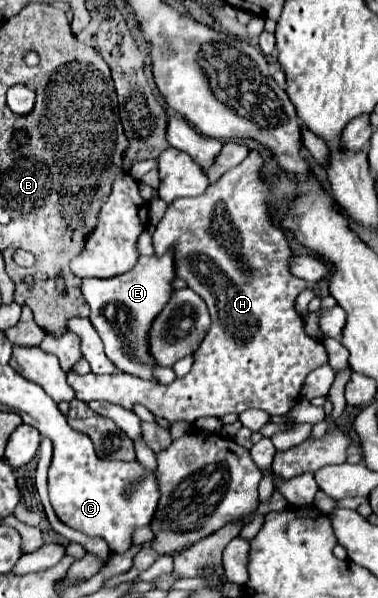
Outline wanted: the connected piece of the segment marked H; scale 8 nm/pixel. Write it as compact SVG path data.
M251 151L251 153L247 155L247 159L243 159L243 163L239 163L237 167L233 167L231 171L227 171L227 175L223 175L217 183L211 183L203 195L191 197L191 199L175 199L175 203L169 203L169 205L167 205L167 211L165 211L165 215L163 215L163 219L161 219L161 221L157 223L157 227L155 227L155 233L153 233L153 247L155 247L155 253L157 253L157 255L163 255L169 247L173 247L173 251L175 251L177 277L181 277L183 281L187 281L187 285L189 285L195 293L199 293L199 295L203 297L203 301L207 303L209 313L211 313L211 321L213 321L213 323L211 323L211 329L209 329L209 333L205 335L201 347L195 351L195 363L193 363L191 371L189 371L185 377L175 379L171 385L159 385L159 383L153 385L151 381L145 381L145 379L139 379L139 377L133 377L133 375L127 375L127 373L113 373L113 375L95 375L95 373L89 373L89 375L79 375L79 373L75 373L73 369L69 369L69 371L67 371L67 383L75 389L77 399L83 399L83 401L109 401L109 403L121 405L121 407L125 407L125 409L131 409L133 403L141 403L141 405L145 405L153 415L163 417L163 419L167 419L169 423L179 421L179 419L181 419L181 421L193 423L193 421L197 421L199 417L207 417L207 415L223 417L223 415L227 415L227 413L243 413L245 409L251 409L251 407L263 409L263 411L267 411L269 415L285 415L285 413L289 413L289 411L295 407L295 403L297 403L297 399L299 399L299 395L301 395L301 387L303 387L305 377L307 377L313 369L317 369L319 365L325 365L325 363L327 363L327 351L325 351L325 347L323 347L321 341L311 339L311 337L303 331L301 317L299 317L299 313L295 311L295 297L307 287L307 283L305 283L303 279L291 275L291 271L289 271L289 263L291 263L291 259L293 259L293 251L291 251L291 247L289 247L289 243L287 243L287 237L285 237L283 229L277 227L277 225L273 223L273 219L271 219L269 205L267 205L267 201L269 201L269 197L271 197L271 187L269 187L269 183L261 177L263 165L265 165L263 153L261 153L261 151Z

